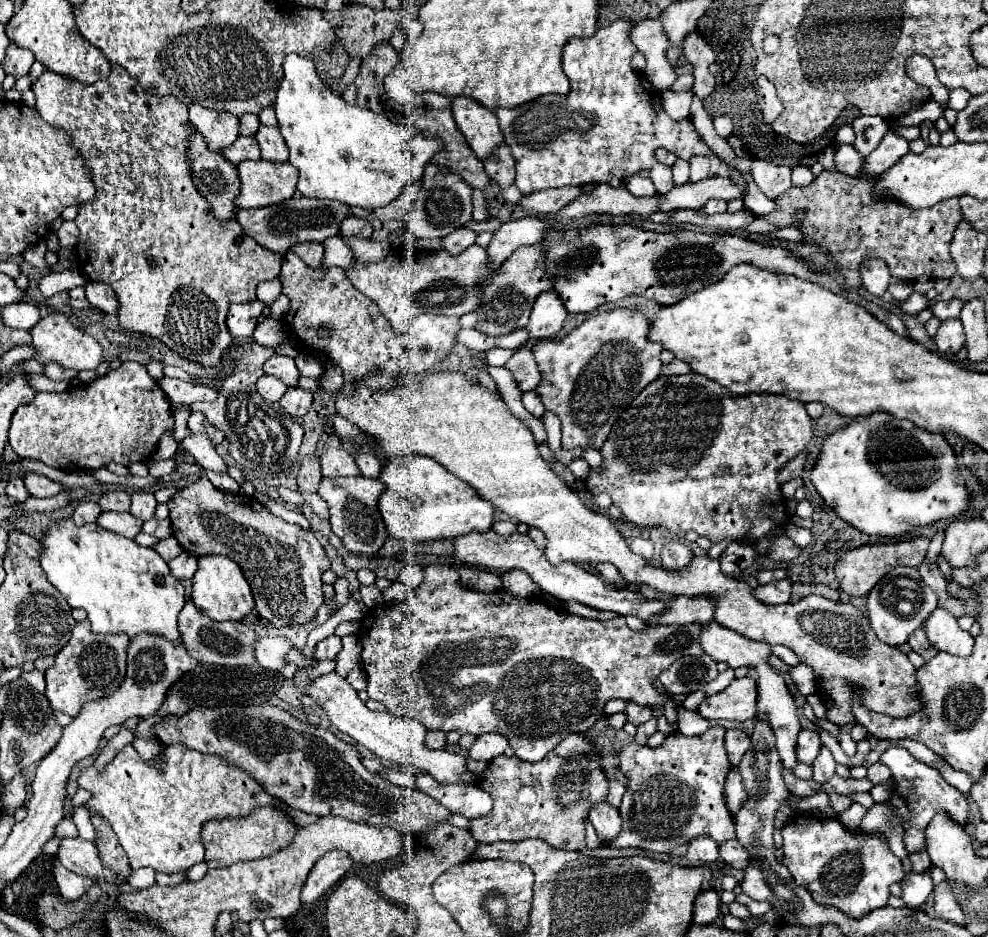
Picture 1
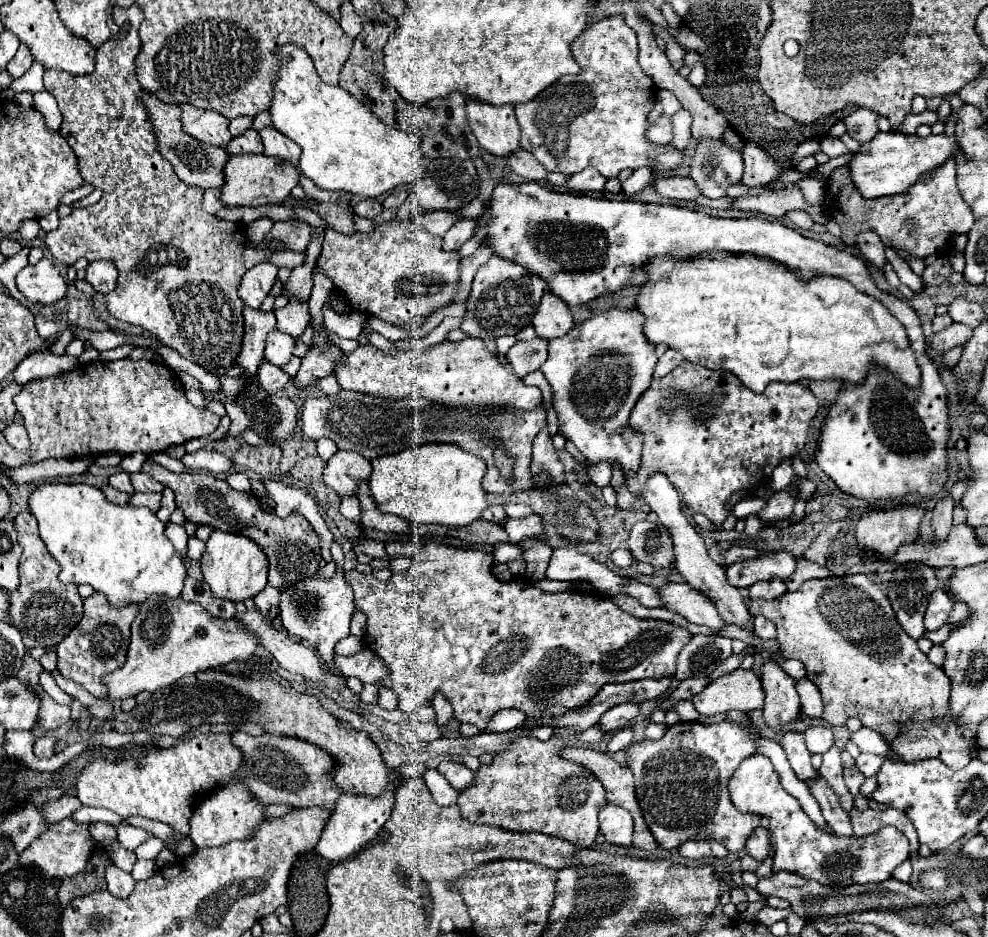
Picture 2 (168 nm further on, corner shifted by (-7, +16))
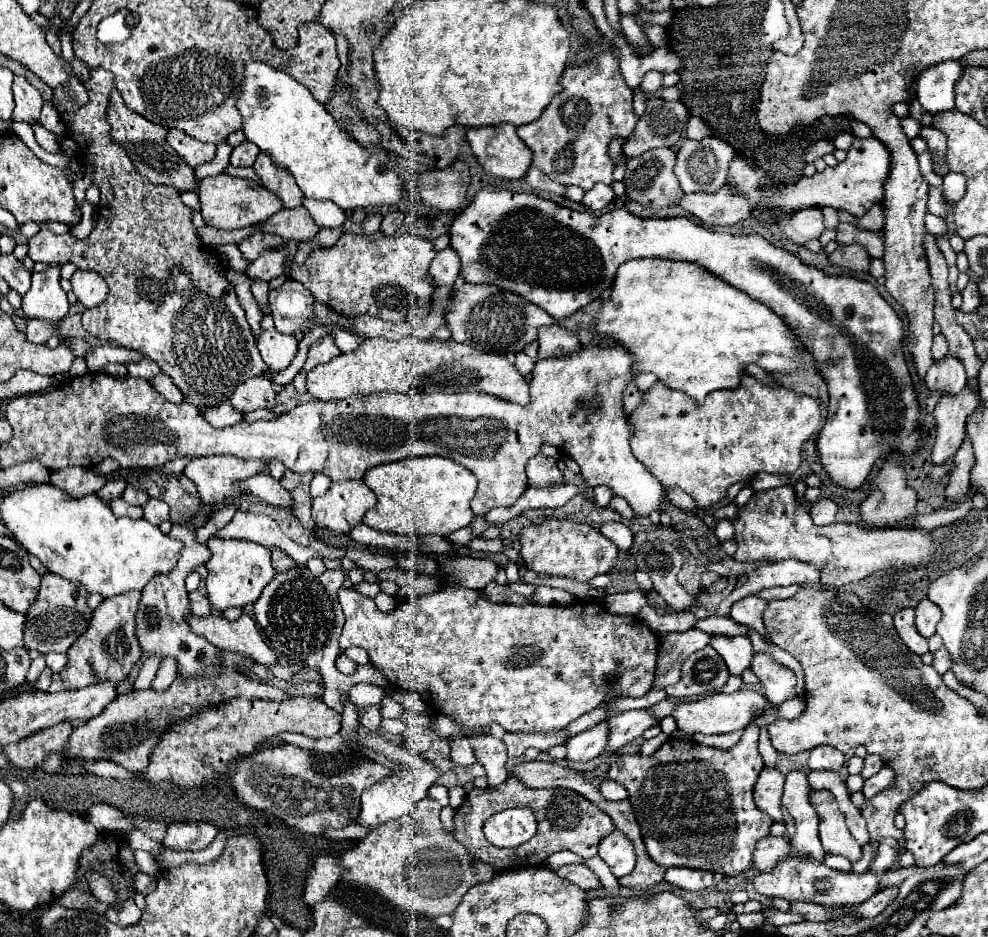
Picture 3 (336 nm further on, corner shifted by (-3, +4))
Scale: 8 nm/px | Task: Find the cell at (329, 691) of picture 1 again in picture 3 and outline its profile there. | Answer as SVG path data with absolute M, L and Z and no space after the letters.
M190 614L186 620L194 634L206 638L218 650L244 654L246 658L252 658L264 666L276 664L276 654L266 646L256 620L248 614L242 614L234 622L218 614L208 614L204 618Z

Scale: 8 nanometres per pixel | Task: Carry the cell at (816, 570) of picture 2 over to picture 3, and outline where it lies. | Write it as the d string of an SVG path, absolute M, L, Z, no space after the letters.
M788 586L788 588L770 588L770 590L762 590L756 596L764 598L764 600L780 600L780 598L790 598L798 592L798 586Z

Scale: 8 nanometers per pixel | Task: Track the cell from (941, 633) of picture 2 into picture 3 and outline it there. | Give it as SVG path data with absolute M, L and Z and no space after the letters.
M940 648L938 652L934 652L934 670L944 676L948 670L952 668L952 660L950 660L950 654L946 648Z

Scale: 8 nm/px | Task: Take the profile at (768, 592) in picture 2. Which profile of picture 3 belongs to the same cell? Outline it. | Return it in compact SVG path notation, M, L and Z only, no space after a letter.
M746 596L746 598L742 598L742 600L738 600L738 602L732 604L730 618L734 622L738 622L738 624L746 624L746 626L754 628L756 632L760 632L762 639L767 644L770 644L768 635L764 626L762 626L762 612L764 612L766 604L768 602L762 600L762 598L758 598L758 596Z

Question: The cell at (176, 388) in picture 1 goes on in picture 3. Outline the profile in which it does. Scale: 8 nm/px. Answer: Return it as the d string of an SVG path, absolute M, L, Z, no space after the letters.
M252 378L236 388L230 402L236 410L246 414L258 408L274 408L274 396L274 386L268 378Z

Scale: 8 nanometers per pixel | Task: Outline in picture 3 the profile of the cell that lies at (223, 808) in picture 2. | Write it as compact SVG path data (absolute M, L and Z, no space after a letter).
M170 824L166 836L162 838L162 846L170 850L204 850L218 836L218 828L212 824Z

